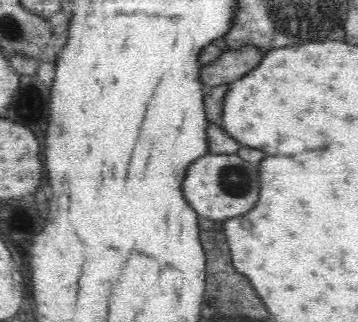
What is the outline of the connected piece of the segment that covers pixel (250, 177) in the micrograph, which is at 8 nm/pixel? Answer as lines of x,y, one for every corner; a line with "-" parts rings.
208,152
187,167
182,193
199,216
222,223
226,219
245,214
253,208
259,196
259,178
257,178
255,166
239,158
236,153
213,154

